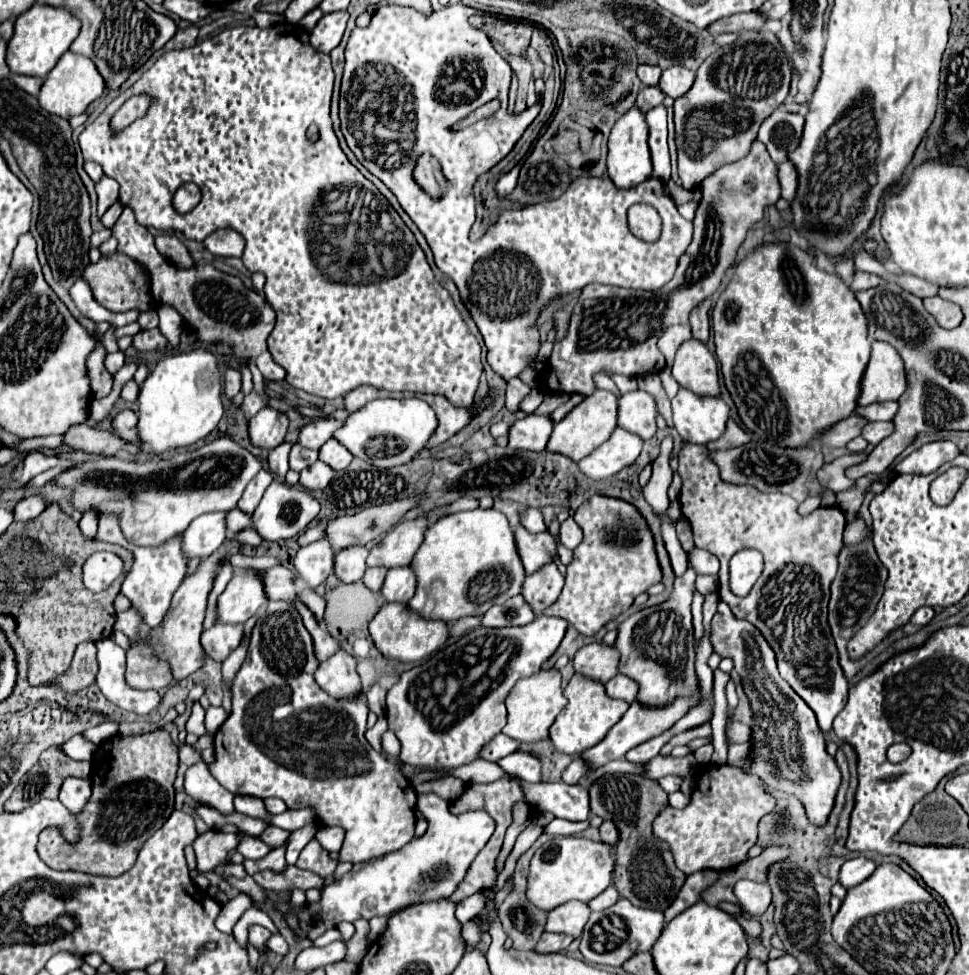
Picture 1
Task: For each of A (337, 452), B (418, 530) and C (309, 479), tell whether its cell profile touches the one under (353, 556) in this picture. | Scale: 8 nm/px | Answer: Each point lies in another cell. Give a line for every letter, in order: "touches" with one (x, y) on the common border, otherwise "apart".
A: apart
B: touches (367, 556)
C: apart

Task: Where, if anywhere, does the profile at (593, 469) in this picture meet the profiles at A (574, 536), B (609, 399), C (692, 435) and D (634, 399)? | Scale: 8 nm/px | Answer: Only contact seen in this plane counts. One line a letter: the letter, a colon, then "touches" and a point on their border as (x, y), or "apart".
A: apart
B: touches (597, 446)
C: apart
D: touches (631, 431)

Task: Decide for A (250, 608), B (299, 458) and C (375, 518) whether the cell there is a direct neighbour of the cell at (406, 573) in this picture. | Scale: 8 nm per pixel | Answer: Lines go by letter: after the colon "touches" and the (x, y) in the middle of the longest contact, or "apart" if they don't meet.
A: apart
B: apart
C: apart

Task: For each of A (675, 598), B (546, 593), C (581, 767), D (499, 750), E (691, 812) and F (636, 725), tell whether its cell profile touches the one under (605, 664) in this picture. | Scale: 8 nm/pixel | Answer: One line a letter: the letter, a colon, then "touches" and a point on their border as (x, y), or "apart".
A: touches (619, 658)
B: apart
C: apart
D: apart
E: apart
F: apart

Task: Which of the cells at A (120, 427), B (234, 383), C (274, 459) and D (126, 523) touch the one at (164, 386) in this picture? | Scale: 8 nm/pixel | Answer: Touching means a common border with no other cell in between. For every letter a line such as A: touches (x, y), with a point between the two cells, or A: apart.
A: touches (137, 428)
B: touches (222, 385)
C: apart
D: touches (156, 456)

